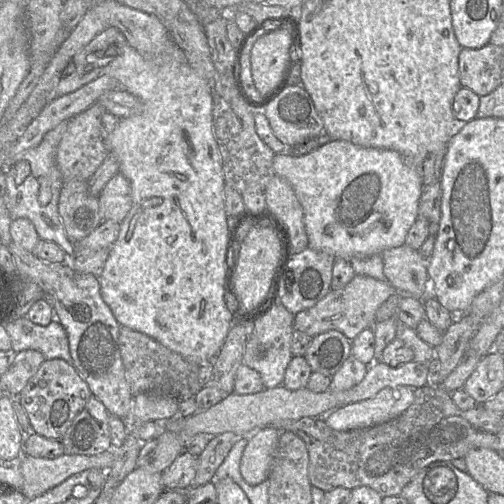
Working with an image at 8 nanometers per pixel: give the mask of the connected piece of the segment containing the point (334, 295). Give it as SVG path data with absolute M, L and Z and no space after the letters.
M356 274L343 288L331 289L313 307L296 313L294 329L311 337L328 330L338 330L352 341L365 328L373 328L376 311L395 292L396 289L388 281Z

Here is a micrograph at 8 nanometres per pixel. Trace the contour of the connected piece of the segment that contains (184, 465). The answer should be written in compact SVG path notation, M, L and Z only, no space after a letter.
M184 450L174 462L162 472L162 483L166 490L188 490L195 477L198 457Z

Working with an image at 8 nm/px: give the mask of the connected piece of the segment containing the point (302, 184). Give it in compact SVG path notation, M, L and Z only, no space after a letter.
M333 140L302 156L277 153L273 158L273 169L275 174L288 181L302 205L308 247L336 258L366 257L399 247L405 244L407 233L418 218L419 200L424 187L421 166L412 166L394 150Z

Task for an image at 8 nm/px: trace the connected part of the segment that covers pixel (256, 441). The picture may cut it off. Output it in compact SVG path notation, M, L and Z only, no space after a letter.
M267 426L251 434L240 462L241 475L249 484L258 485L268 478L280 433Z

